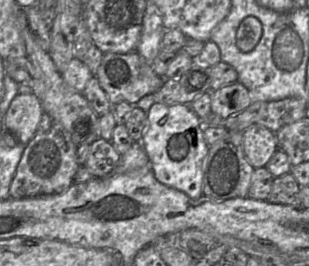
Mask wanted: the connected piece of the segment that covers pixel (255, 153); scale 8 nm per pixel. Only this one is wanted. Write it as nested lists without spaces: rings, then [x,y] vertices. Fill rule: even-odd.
[[[251,125],[243,132],[243,150],[253,168],[265,167],[277,151],[276,134],[262,125]]]

